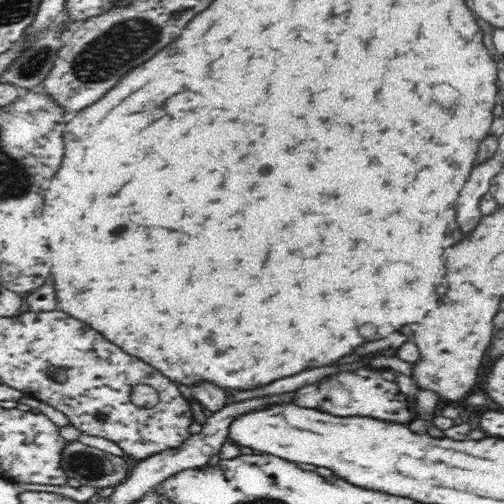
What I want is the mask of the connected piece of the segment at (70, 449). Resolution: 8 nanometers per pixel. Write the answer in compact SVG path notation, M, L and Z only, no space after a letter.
M70 441L62 449L61 467L68 478L76 478L82 486L108 488L119 485L127 477L126 460L79 441Z

